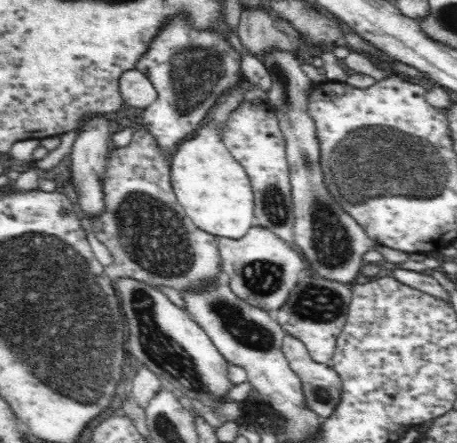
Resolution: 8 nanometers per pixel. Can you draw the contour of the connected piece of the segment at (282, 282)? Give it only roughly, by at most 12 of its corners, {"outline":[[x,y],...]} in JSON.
{"outline":[[255,224],[218,239],[221,271],[262,310],[288,300],[304,260]]}

